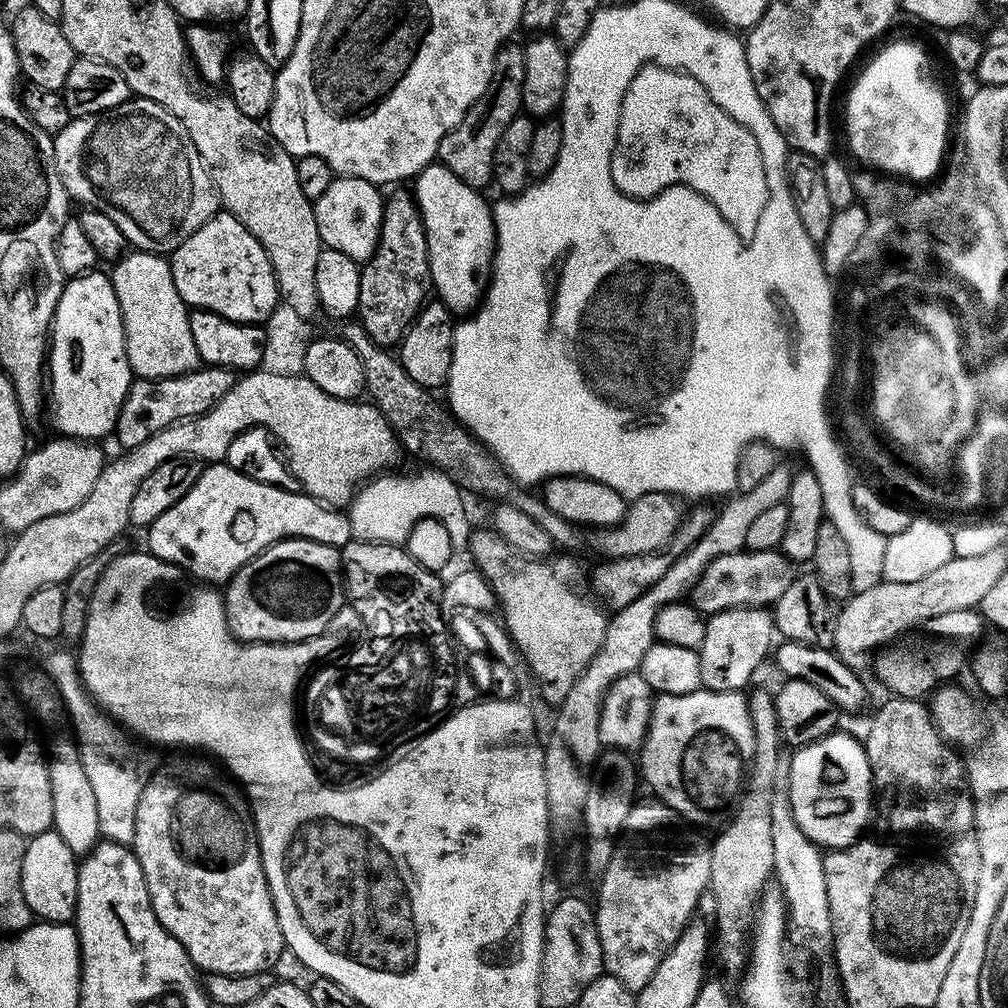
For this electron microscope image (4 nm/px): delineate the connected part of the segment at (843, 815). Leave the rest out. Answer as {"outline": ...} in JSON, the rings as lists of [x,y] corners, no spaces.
{"outline":[[[837,730],[812,744],[803,744],[791,754],[793,756],[790,756],[788,765],[788,801],[792,804],[792,814],[802,834],[824,850],[846,848],[855,844],[865,831],[864,823],[867,820],[869,823],[870,813],[874,808],[872,771],[864,753],[863,743],[857,737],[855,740],[854,737],[847,736],[843,730]]]}

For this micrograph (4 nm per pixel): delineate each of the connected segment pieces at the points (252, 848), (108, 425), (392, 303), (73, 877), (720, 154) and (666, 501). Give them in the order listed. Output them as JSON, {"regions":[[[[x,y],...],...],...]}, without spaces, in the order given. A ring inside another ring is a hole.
{"regions":[[[[180,760],[177,764],[168,764],[164,772],[149,775],[146,786],[142,790],[142,798],[138,798],[138,812],[134,814],[134,838],[131,842],[131,850],[138,858],[138,866],[142,866],[142,874],[146,878],[146,890],[150,894],[150,902],[158,922],[190,954],[192,963],[197,969],[205,973],[217,972],[227,976],[237,976],[238,974],[254,974],[255,972],[267,972],[273,967],[278,954],[286,949],[284,935],[278,926],[276,911],[272,905],[272,895],[268,893],[268,883],[264,881],[264,869],[260,867],[260,847],[256,845],[255,831],[250,830],[249,821],[240,811],[245,811],[246,800],[241,789],[236,786],[224,788],[221,792],[216,792],[216,780],[212,777],[212,772],[204,764],[195,764],[192,760]]],[[[93,270],[83,276],[71,277],[65,283],[54,310],[46,357],[46,392],[50,397],[52,424],[60,431],[57,433],[64,438],[89,442],[103,441],[103,436],[111,437],[116,431],[118,414],[133,379],[124,345],[124,323],[111,275],[104,273],[103,276],[100,270]]],[[[397,178],[387,181],[379,189],[378,194],[384,203],[380,241],[374,254],[369,260],[363,261],[360,269],[358,322],[369,338],[385,350],[399,345],[400,337],[430,296],[426,232],[420,207],[416,205],[416,188],[412,184],[411,179]]],[[[49,830],[31,837],[26,846],[26,854],[22,858],[22,894],[26,894],[26,906],[30,906],[33,917],[49,924],[66,924],[75,917],[76,895],[78,894],[78,857],[62,842],[55,830]]],[[[647,64],[634,82],[630,98],[624,107],[616,149],[612,152],[612,172],[621,188],[633,194],[647,194],[673,182],[692,184],[711,196],[715,206],[730,222],[730,226],[747,242],[758,230],[758,218],[770,198],[770,178],[762,162],[758,138],[745,124],[738,122],[683,68],[674,64]]],[[[651,492],[637,496],[629,503],[621,524],[615,524],[613,528],[598,528],[591,533],[591,547],[597,548],[608,560],[665,551],[686,515],[685,509],[680,509],[680,504],[681,501],[671,492]]]]}

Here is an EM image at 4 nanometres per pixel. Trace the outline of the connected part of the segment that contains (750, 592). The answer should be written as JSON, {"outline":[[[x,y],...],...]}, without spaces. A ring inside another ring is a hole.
{"outline":[[[762,550],[761,552],[727,552],[710,566],[698,578],[690,593],[690,603],[701,614],[711,614],[730,610],[731,608],[762,608],[775,605],[786,589],[795,582],[798,575],[797,565],[779,550]]]}

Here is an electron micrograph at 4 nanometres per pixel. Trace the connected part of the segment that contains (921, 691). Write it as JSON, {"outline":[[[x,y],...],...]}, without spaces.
{"outline":[[[955,610],[930,618],[919,629],[920,636],[909,635],[885,647],[874,660],[876,676],[889,688],[892,696],[905,696],[919,700],[947,685],[960,671],[965,671],[977,644],[985,635],[986,625],[979,611]]]}

